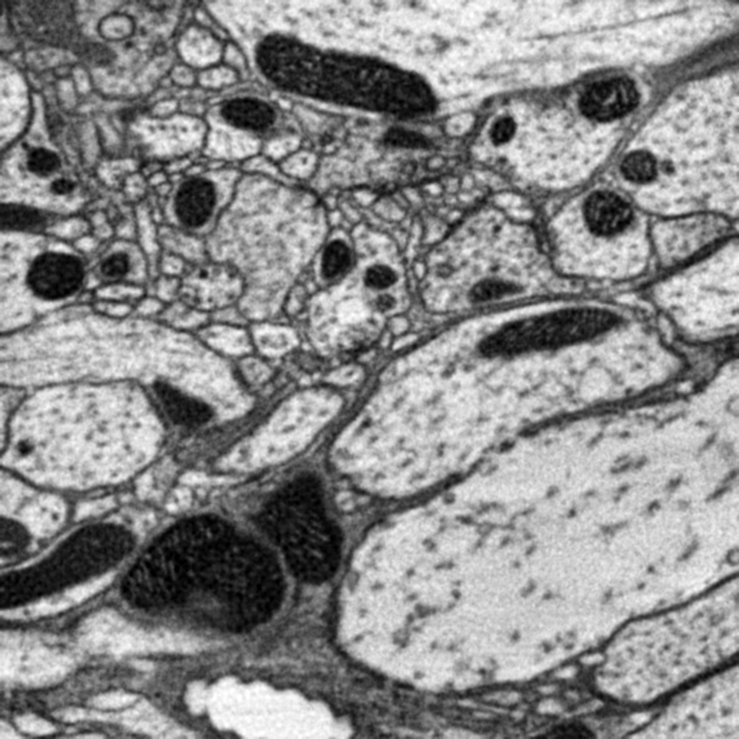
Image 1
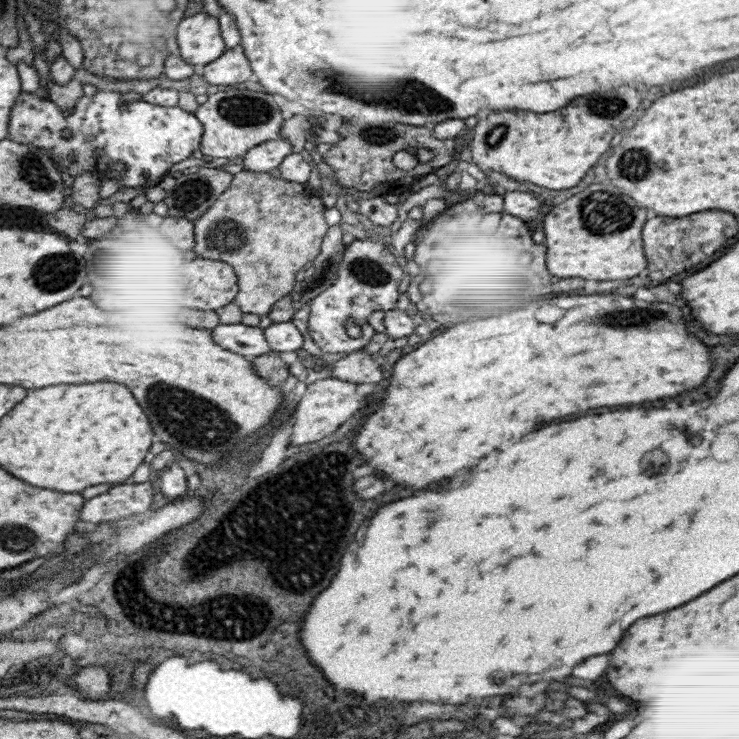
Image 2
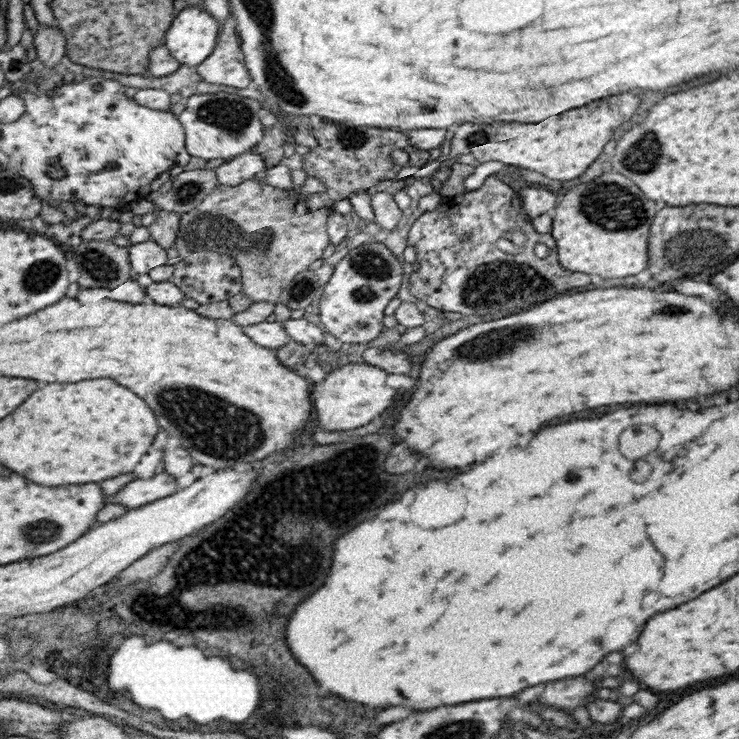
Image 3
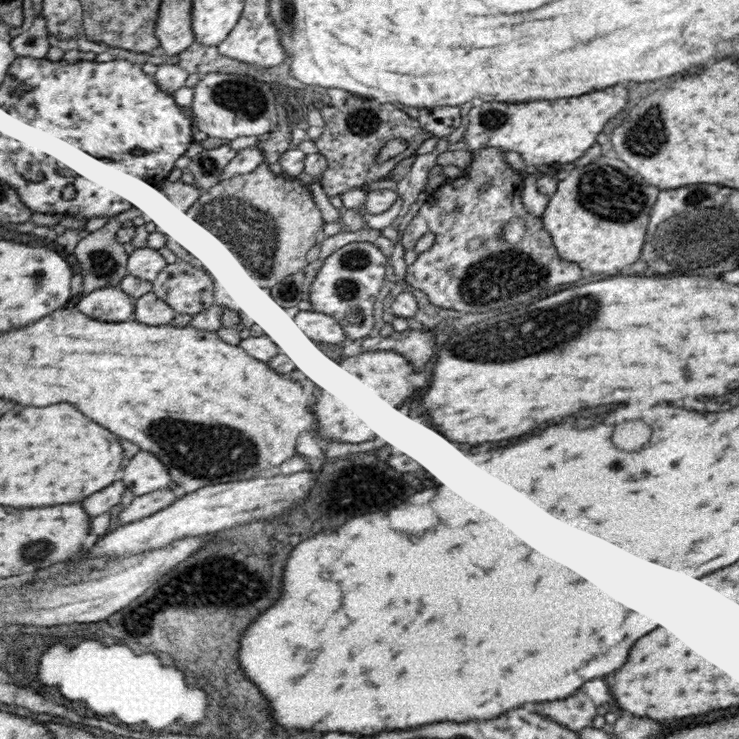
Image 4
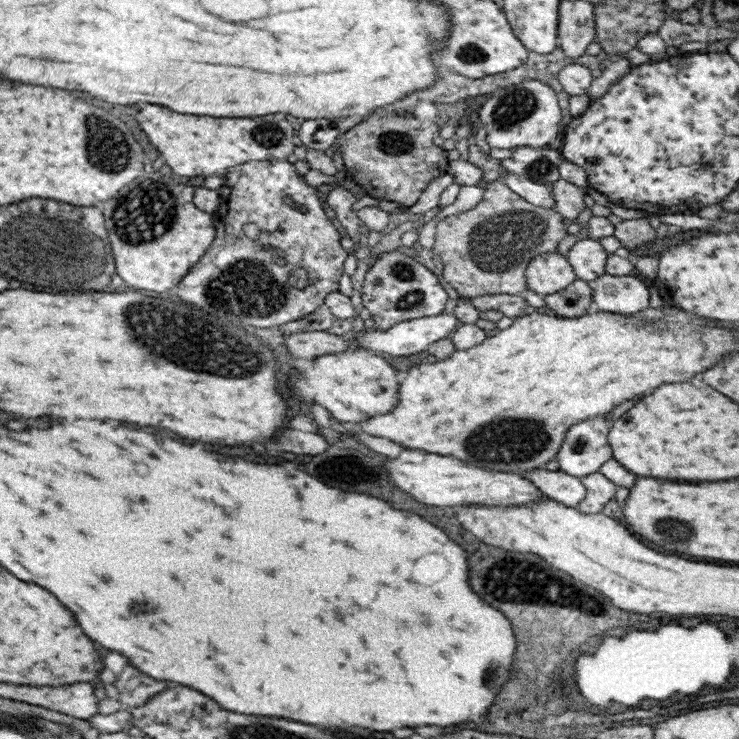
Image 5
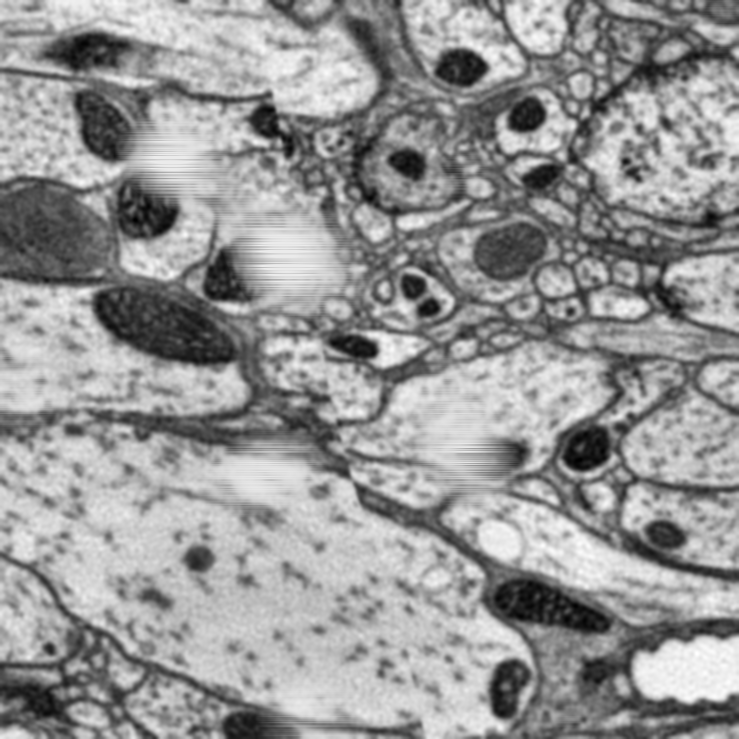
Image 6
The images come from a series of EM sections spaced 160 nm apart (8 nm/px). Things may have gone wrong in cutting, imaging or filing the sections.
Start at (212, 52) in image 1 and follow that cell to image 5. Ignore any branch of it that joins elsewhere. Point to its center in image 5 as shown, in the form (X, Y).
(530, 9)

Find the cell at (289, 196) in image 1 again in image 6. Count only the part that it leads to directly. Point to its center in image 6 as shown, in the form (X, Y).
(493, 263)

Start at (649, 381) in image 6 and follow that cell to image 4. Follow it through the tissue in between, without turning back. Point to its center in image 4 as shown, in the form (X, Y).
(147, 474)

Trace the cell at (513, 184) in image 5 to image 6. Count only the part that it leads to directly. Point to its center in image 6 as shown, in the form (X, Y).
(557, 215)

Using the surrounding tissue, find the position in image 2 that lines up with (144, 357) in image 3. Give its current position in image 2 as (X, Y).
(133, 362)

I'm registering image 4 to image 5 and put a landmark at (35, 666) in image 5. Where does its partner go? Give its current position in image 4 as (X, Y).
(682, 694)

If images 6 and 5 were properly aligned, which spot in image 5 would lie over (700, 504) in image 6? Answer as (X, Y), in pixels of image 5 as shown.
(698, 492)

